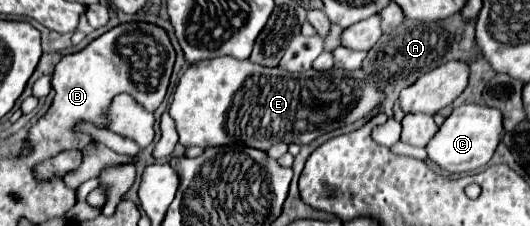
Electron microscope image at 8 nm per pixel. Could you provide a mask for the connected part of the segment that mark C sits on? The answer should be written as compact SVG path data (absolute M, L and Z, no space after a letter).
M463 104L451 112L451 116L443 122L439 132L427 144L427 154L433 162L449 172L473 172L485 166L495 148L503 138L503 114L497 108L489 108L485 104Z

